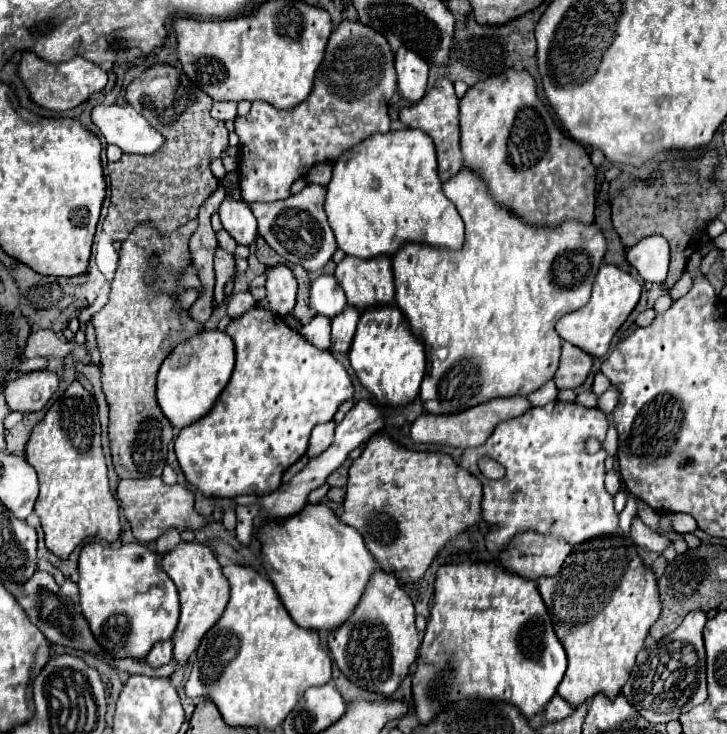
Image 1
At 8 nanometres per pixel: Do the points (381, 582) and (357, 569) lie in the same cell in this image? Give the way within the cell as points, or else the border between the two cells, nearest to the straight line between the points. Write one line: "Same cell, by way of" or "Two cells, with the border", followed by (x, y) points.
Two cells, with the border (329, 634), (341, 628), (350, 619), (351, 614), (358, 607), (358, 603), (362, 599), (362, 595), (366, 591), (372, 575), (379, 568)

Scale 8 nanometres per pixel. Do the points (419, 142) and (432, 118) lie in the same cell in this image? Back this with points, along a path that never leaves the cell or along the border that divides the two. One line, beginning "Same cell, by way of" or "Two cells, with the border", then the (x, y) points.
Two cells, with the border (406, 128), (420, 129), (420, 131), (431, 137), (437, 157), (438, 173), (441, 182), (443, 182)

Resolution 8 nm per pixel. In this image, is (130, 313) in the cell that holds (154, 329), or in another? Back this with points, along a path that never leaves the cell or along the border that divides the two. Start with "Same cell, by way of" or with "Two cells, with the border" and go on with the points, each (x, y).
Same cell, by way of (140, 322)

